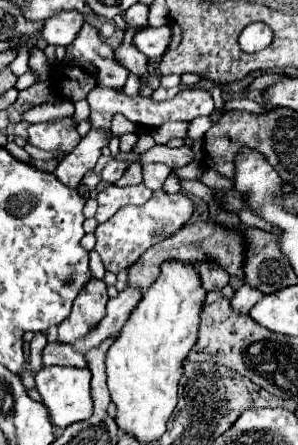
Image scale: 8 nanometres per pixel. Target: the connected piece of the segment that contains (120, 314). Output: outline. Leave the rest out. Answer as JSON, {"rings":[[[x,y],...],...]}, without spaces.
{"rings":[[[128,286],[128,288],[124,288],[116,298],[112,298],[108,302],[106,320],[102,320],[98,324],[98,328],[90,330],[84,338],[80,338],[72,348],[76,352],[86,354],[88,350],[92,350],[94,346],[98,346],[108,336],[118,334],[120,328],[124,326],[124,322],[130,318],[130,312],[134,312],[134,308],[138,306],[140,300],[142,300],[142,288],[140,286]]]}

